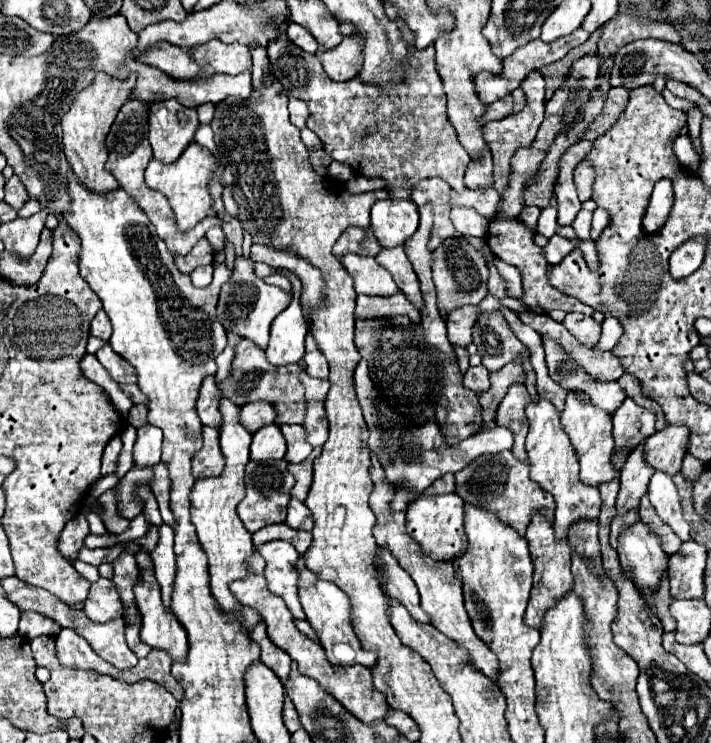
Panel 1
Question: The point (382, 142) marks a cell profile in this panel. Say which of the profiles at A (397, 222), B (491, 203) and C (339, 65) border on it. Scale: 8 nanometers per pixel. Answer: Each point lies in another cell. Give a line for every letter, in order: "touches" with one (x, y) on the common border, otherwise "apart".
A: touches (400, 198)
B: touches (457, 192)
C: touches (328, 75)

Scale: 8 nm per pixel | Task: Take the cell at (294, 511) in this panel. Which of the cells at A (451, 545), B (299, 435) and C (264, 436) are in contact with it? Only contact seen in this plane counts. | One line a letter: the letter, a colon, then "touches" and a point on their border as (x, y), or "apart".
A: apart
B: apart
C: apart

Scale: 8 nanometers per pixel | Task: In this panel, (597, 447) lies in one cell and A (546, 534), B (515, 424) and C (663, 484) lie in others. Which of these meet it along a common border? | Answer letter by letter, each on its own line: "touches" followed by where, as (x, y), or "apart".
A: apart
B: apart
C: apart

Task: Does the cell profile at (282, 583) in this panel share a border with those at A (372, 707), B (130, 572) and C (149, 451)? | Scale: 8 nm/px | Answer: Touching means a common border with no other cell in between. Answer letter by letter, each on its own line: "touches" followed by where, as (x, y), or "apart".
A: touches (268, 587)
B: apart
C: apart

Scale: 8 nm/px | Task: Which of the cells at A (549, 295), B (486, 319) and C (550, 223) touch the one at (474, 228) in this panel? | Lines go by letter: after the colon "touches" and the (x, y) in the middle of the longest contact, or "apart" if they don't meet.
A: touches (487, 228)
B: apart
C: apart

